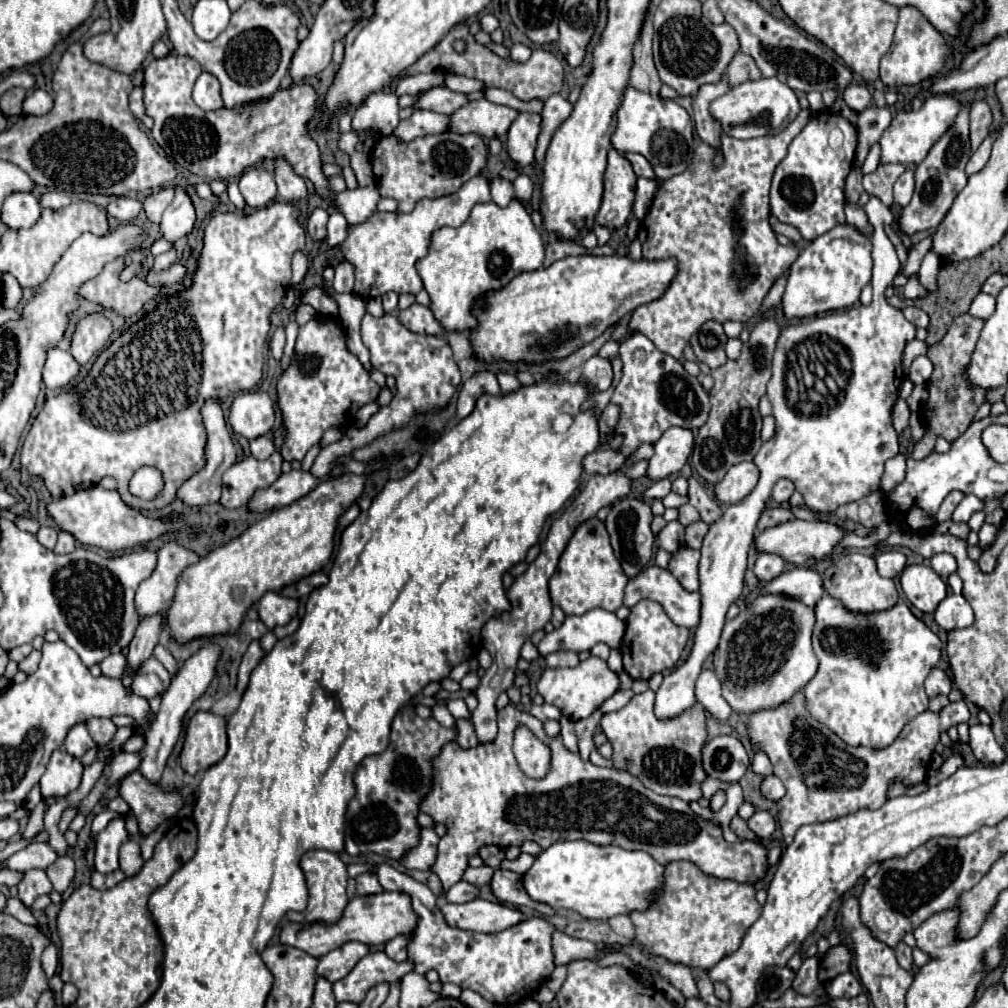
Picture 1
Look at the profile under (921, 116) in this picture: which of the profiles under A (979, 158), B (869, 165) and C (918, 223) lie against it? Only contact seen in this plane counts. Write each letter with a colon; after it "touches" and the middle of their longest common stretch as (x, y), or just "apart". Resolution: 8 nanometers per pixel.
A: apart
B: touches (879, 153)
C: touches (941, 135)

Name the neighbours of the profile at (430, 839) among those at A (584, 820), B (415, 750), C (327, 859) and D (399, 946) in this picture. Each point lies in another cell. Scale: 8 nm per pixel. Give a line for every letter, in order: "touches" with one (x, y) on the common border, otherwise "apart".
A: touches (435, 853)
B: touches (411, 847)
C: apart
D: apart

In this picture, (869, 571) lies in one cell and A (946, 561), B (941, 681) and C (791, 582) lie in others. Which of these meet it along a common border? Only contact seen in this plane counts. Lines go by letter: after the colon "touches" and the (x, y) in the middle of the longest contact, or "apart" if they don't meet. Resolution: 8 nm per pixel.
A: apart
B: apart
C: touches (822, 582)

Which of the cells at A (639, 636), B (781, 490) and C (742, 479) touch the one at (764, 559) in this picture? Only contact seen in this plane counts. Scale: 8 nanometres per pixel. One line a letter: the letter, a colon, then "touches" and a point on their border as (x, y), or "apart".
A: apart
B: apart
C: apart

